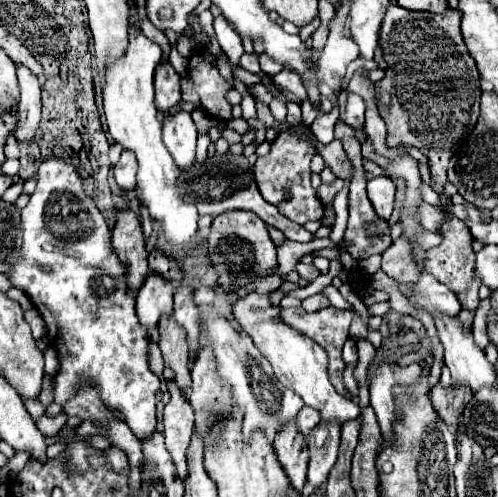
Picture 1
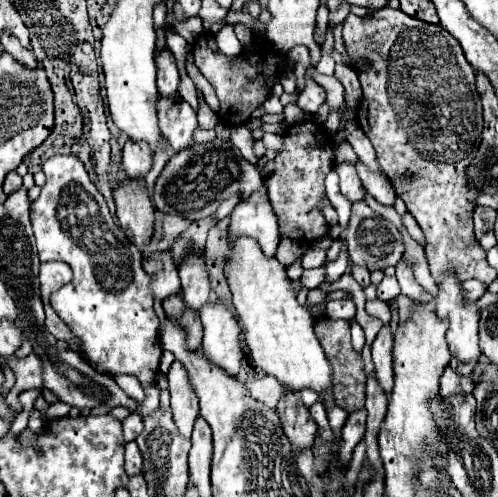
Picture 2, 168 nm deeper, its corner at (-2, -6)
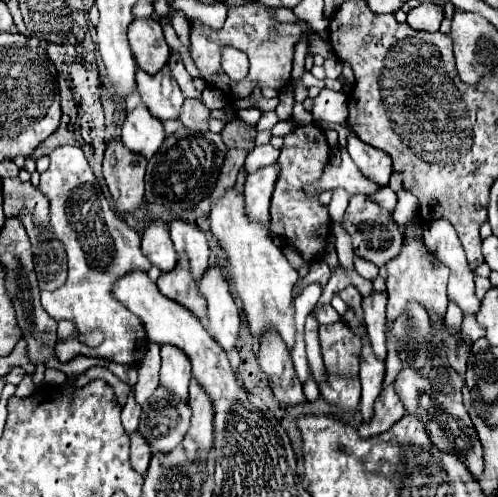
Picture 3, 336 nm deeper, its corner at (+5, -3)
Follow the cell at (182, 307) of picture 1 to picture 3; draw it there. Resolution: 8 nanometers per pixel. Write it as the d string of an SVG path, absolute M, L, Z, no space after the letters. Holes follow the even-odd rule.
M179 219L169 223L169 233L177 255L187 255L191 275L195 281L199 281L209 269L209 245L205 233L195 225L183 223Z

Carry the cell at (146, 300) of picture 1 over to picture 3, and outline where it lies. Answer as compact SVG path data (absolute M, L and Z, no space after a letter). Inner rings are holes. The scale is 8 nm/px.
M161 221L151 223L145 229L143 241L141 241L141 251L155 267L161 269L161 273L169 273L177 265L173 241L169 241L169 229Z

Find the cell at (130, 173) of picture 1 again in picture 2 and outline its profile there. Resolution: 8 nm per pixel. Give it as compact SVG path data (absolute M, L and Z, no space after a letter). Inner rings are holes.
M128 140L124 144L122 164L124 164L124 172L128 178L146 176L152 168L152 150L142 140L140 142Z

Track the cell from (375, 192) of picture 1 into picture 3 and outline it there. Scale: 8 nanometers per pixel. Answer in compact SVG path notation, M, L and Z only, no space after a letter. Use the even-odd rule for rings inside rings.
M355 133L349 135L347 151L349 151L351 159L355 161L355 165L359 167L359 171L367 179L377 183L379 187L385 187L389 183L389 177L391 177L391 157L387 153L381 153L375 147L363 143Z

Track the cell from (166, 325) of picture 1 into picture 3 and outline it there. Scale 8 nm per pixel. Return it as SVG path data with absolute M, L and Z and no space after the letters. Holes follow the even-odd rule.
M179 261L173 273L161 273L157 287L165 297L187 307L195 317L207 315L205 299L201 297L201 293L197 293L197 283L193 281L193 277L189 277L189 267L185 265L185 261Z

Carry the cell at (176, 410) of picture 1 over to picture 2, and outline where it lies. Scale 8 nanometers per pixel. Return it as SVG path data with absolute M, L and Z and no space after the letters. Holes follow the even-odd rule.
M178 360L172 362L166 378L168 378L170 406L172 406L176 426L182 436L190 438L194 420L198 416L196 392L192 392L192 384L188 384L188 374L184 372L184 366Z

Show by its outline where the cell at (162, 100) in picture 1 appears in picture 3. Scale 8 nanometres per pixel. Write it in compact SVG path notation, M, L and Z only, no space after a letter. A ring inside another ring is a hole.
M135 19L129 25L129 45L133 49L133 57L137 57L137 65L149 73L157 75L169 59L169 45L165 43L161 25L149 19Z

